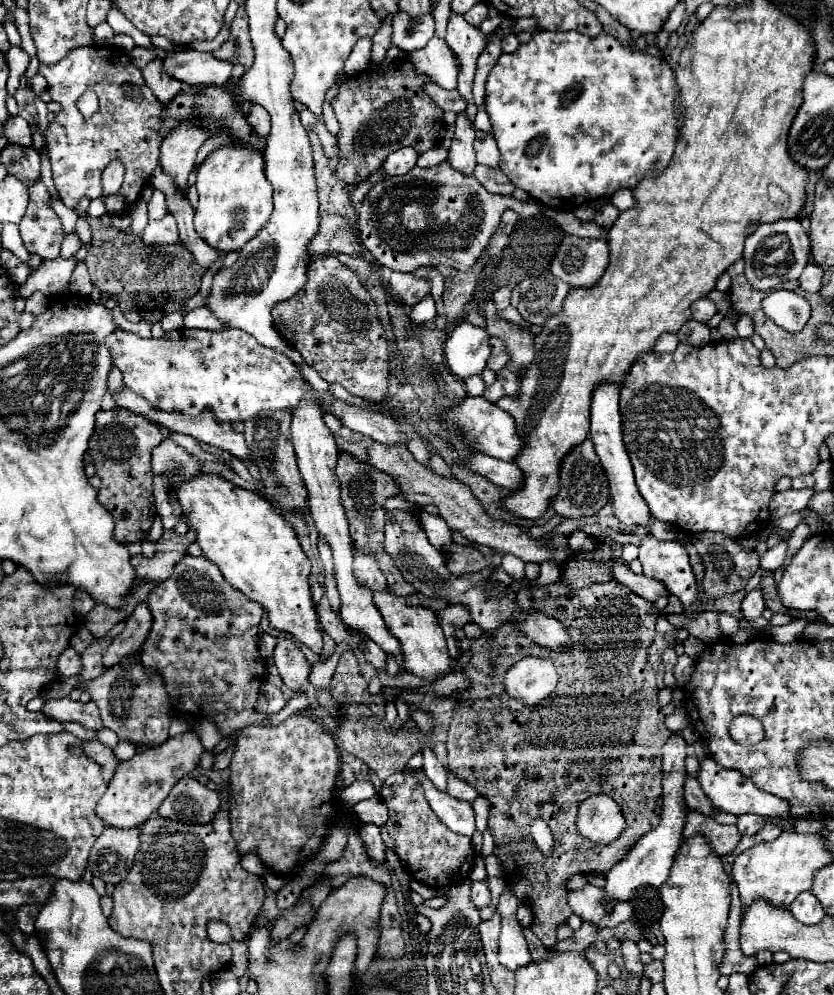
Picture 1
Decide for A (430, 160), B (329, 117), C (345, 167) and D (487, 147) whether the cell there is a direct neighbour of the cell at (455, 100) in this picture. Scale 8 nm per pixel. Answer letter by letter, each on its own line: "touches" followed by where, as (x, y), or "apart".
A: apart
B: apart
C: touches (431, 96)
D: apart

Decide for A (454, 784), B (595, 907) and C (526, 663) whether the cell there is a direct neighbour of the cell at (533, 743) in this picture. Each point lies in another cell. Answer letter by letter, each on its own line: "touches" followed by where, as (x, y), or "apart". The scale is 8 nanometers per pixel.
A: touches (466, 780)
B: touches (568, 903)
C: touches (517, 661)

